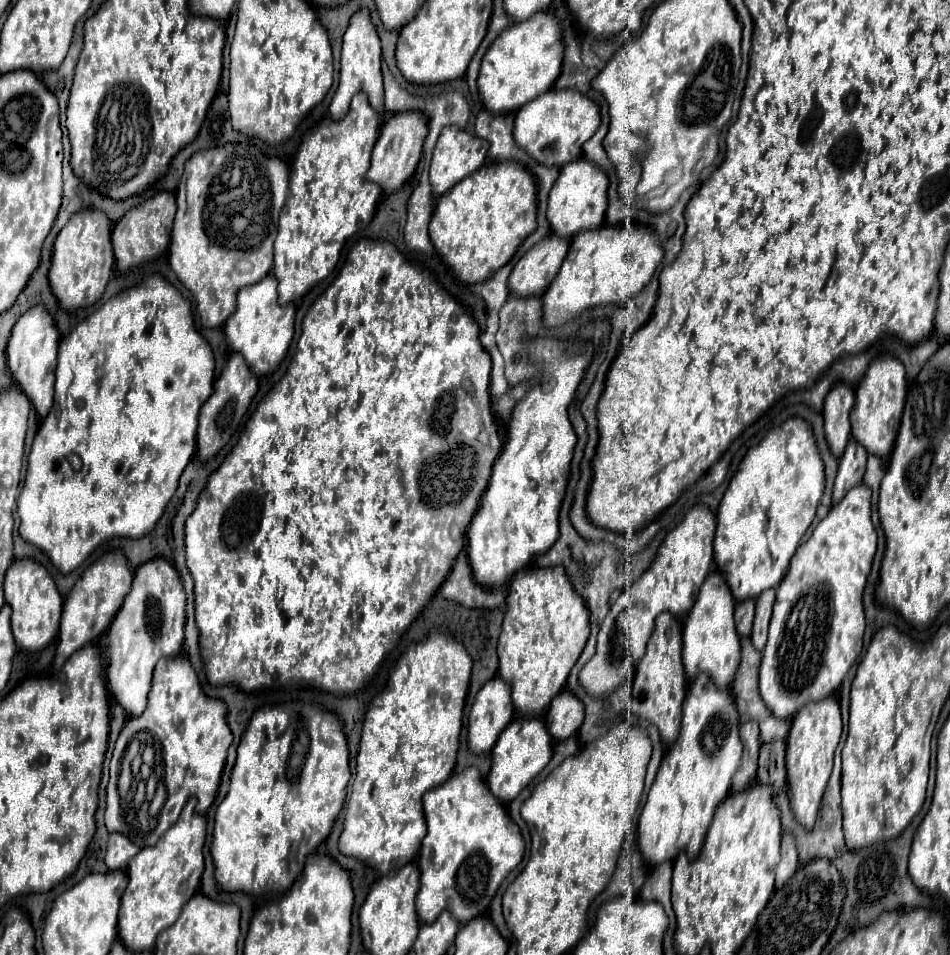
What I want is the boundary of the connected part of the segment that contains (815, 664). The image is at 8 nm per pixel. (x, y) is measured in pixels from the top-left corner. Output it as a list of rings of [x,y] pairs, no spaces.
[[[861,483],[853,487],[837,505],[833,505],[827,517],[815,527],[813,535],[803,545],[799,545],[785,579],[777,587],[769,639],[759,671],[761,699],[771,709],[771,713],[777,713],[777,717],[791,719],[797,709],[805,705],[805,701],[813,701],[813,697],[833,695],[847,675],[849,667],[857,661],[865,631],[863,591],[871,573],[875,551],[877,535],[871,525],[871,489]]]

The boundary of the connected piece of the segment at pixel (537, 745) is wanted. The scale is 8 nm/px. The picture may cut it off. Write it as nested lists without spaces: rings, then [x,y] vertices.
[[[517,717],[515,721],[511,721],[493,747],[493,765],[487,777],[491,793],[501,803],[511,803],[519,795],[519,791],[527,787],[527,783],[535,779],[551,761],[551,749],[553,739],[549,737],[549,731],[539,717]]]

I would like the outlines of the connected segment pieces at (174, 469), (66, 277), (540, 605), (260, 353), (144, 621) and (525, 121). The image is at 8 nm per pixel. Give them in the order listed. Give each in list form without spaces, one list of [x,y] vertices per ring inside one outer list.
[[[151,275],[141,279],[135,287],[125,289],[111,297],[97,313],[81,321],[77,327],[71,329],[69,335],[65,335],[59,343],[59,363],[57,363],[57,381],[55,381],[55,407],[49,411],[49,415],[41,421],[41,427],[37,431],[37,437],[33,441],[29,459],[27,459],[27,475],[21,489],[21,495],[17,499],[17,513],[21,519],[19,533],[25,541],[37,545],[43,549],[51,561],[63,571],[69,573],[77,569],[87,555],[101,545],[103,541],[111,537],[131,537],[139,539],[147,535],[159,517],[165,511],[165,505],[177,491],[177,481],[189,463],[189,459],[195,453],[195,437],[197,437],[197,419],[203,403],[211,397],[214,384],[215,361],[213,351],[209,343],[197,333],[191,317],[191,305],[177,287],[173,287],[169,281],[165,281],[161,275]]]
[[[83,209],[75,213],[59,231],[49,269],[49,285],[57,295],[63,309],[73,311],[95,305],[113,271],[113,245],[111,245],[111,219],[99,209]]]
[[[565,567],[521,569],[515,573],[507,591],[507,611],[499,635],[499,677],[511,685],[513,705],[519,713],[539,713],[549,707],[549,701],[563,691],[569,671],[577,663],[589,637],[589,609],[573,589]]]
[[[267,275],[259,283],[241,287],[237,291],[237,309],[225,321],[225,337],[229,347],[233,351],[239,351],[245,357],[247,365],[253,369],[253,373],[261,377],[275,371],[287,355],[289,343],[293,339],[293,319],[295,307],[290,304],[286,307],[279,305],[277,279],[273,275]]]
[[[161,557],[137,567],[133,587],[125,595],[125,601],[107,631],[107,643],[103,649],[107,659],[109,691],[131,717],[137,717],[145,711],[155,663],[161,657],[175,657],[181,653],[183,627],[185,591],[177,569]]]
[[[551,89],[541,97],[523,105],[515,117],[517,131],[513,137],[521,149],[525,149],[535,161],[543,165],[565,165],[577,161],[583,153],[583,143],[589,141],[599,129],[601,113],[599,105],[575,89]]]

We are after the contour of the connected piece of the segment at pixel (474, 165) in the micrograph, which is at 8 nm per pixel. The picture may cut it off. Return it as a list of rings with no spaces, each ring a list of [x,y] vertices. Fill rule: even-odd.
[[[457,125],[445,127],[431,159],[431,185],[433,193],[441,195],[449,191],[457,181],[477,171],[489,151],[489,143],[477,135],[459,129]]]

